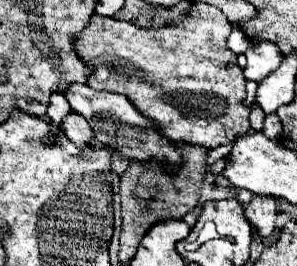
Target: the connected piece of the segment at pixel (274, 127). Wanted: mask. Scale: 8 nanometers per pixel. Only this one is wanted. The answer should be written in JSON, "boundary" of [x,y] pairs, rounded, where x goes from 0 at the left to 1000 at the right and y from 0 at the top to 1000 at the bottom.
{"boundary":[[[899,432],[886,500],[892,500],[899,515],[912,515],[912,523],[926,523],[926,515],[939,515],[939,508],[946,508],[946,455],[939,455],[939,440],[933,440],[933,432]]]}

